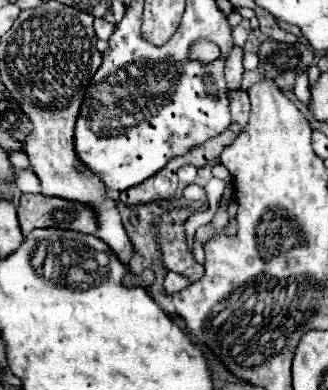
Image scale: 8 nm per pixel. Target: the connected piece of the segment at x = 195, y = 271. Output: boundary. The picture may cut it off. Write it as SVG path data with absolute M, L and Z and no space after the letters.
M178 208L168 212L158 222L158 242L162 244L162 252L164 252L164 266L172 272L186 274L190 282L194 282L198 280L198 276L202 276L204 266L200 266L194 260L194 256L188 252L186 246L182 222L188 218L188 214L190 214L188 208Z

